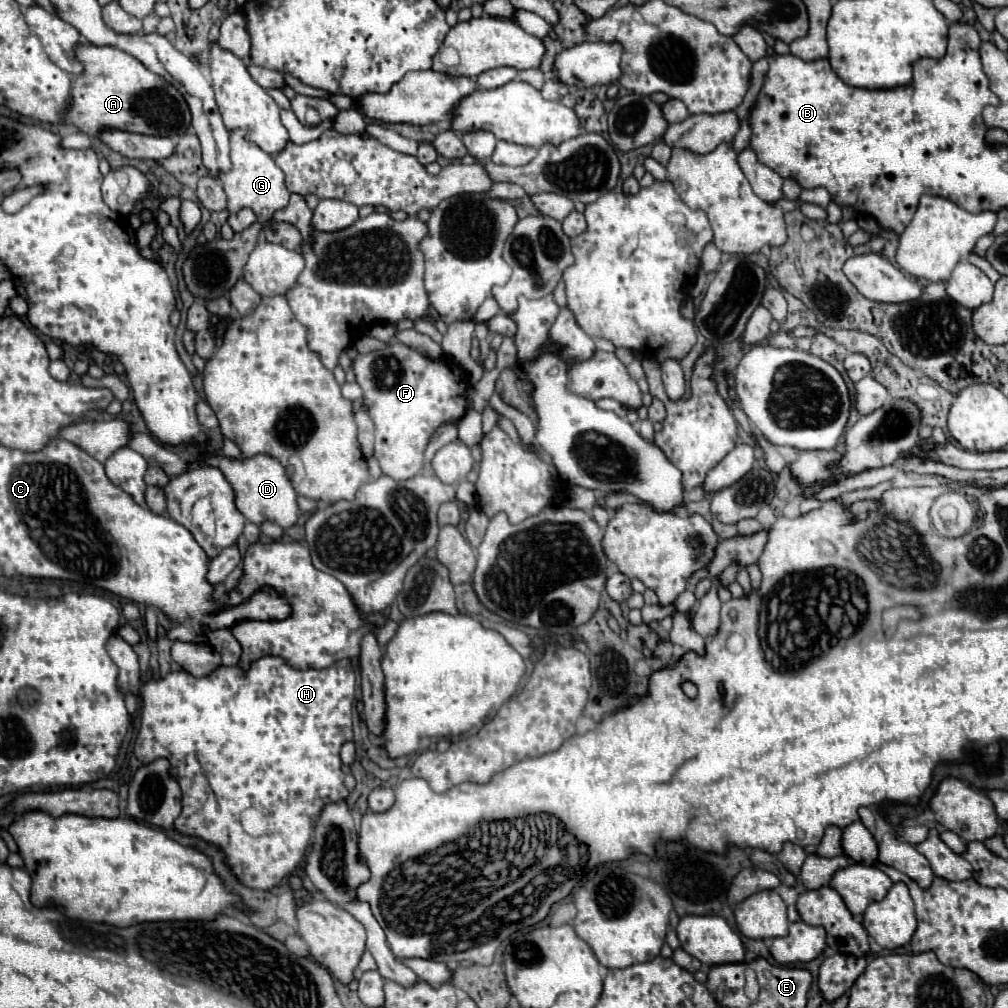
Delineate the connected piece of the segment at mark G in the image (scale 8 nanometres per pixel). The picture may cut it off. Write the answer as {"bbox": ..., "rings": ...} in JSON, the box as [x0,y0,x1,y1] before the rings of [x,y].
{"bbox":[220,131,290,221],"rings":[[[242,131],[230,133],[230,159],[232,159],[232,171],[220,173],[220,183],[224,193],[228,195],[228,211],[236,213],[244,207],[252,209],[258,217],[258,221],[272,221],[274,213],[278,209],[284,209],[290,201],[290,191],[284,185],[284,173],[280,167],[276,167],[274,159],[264,153],[258,145],[248,143],[242,135]]]}

